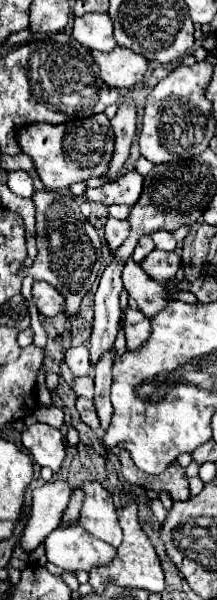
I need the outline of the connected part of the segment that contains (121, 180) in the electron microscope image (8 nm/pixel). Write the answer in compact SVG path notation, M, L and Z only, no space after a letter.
M133 170L119 176L113 182L103 184L101 188L86 188L84 196L89 201L101 202L105 206L111 206L111 204L131 206L139 200L141 190L143 190L143 176Z

